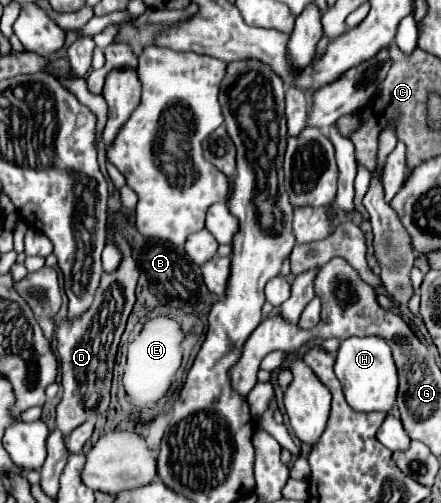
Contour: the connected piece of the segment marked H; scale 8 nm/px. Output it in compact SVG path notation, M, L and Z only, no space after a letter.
M350 337L340 343L334 365L336 377L342 383L346 401L356 411L388 413L398 395L398 369L392 359L392 349L380 337Z

